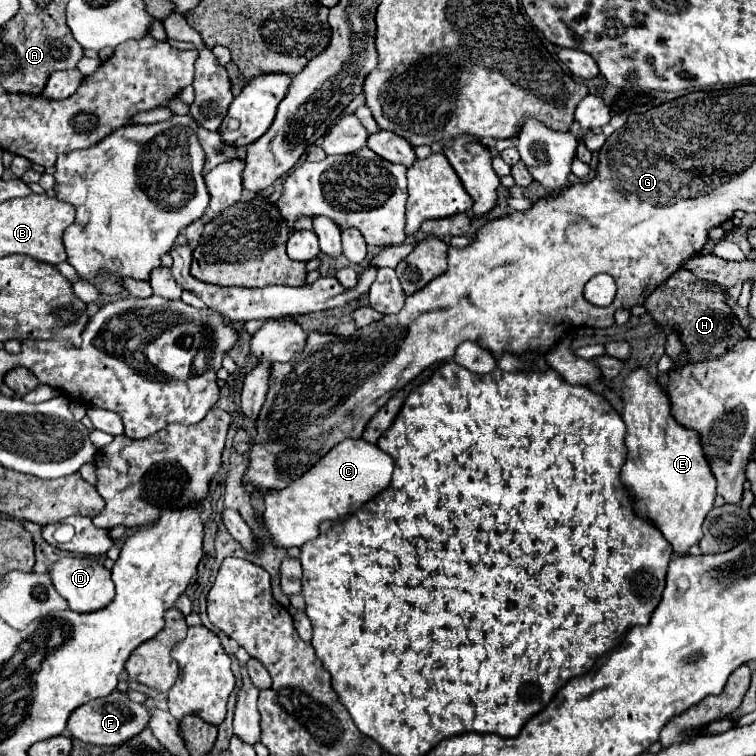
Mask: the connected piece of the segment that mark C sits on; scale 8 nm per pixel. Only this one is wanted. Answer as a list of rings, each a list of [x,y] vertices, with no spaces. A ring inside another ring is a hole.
[[[347,438],[333,446],[311,470],[283,490],[271,490],[265,496],[265,524],[277,546],[301,546],[317,538],[319,524],[325,520],[339,520],[357,512],[365,502],[385,490],[391,482],[393,458],[377,444],[363,438]]]

